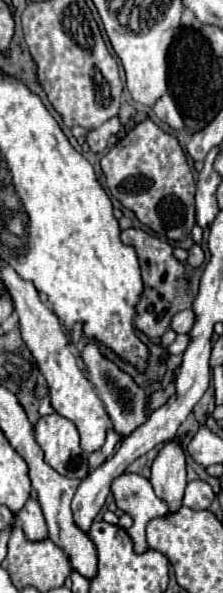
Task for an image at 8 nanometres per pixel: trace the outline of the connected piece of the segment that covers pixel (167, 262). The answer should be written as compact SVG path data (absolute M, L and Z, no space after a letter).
M128 228L122 232L122 242L130 244L136 248L140 268L142 268L142 280L144 280L144 294L138 304L138 314L136 314L136 328L146 332L152 340L158 340L170 330L170 320L174 314L188 310L192 306L192 294L190 294L190 282L186 278L186 266L174 258L172 246L156 236L146 234L144 230L138 228Z

